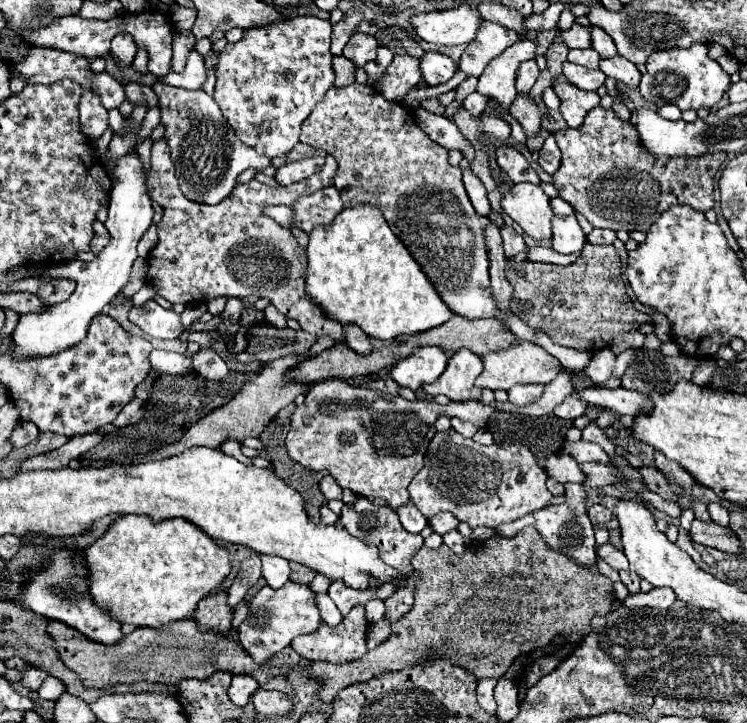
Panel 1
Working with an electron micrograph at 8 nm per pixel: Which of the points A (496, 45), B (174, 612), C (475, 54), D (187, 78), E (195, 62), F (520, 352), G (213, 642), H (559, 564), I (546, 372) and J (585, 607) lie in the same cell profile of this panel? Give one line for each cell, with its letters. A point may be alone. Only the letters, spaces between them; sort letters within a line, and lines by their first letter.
A C
B
D E
F I
G
H J

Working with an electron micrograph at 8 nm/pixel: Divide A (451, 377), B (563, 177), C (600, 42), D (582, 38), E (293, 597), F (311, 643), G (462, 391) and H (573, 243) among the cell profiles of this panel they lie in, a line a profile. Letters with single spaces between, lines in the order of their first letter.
A G
B
C
D
E
F
H

